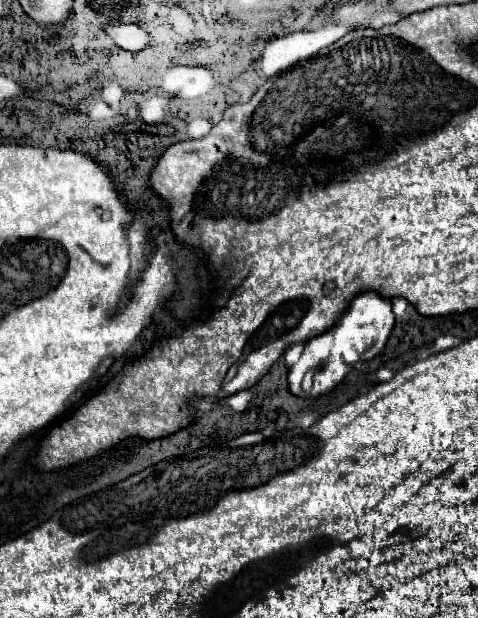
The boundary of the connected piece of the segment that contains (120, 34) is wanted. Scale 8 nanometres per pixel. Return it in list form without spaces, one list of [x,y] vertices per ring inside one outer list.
[[[109,24],[105,32],[125,50],[139,50],[145,44],[145,34],[133,24]]]

